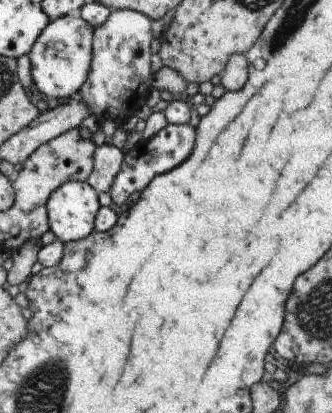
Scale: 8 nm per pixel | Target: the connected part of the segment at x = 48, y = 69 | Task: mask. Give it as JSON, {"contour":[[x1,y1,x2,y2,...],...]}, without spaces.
{"contour":[[61,16,60,18,50,21,32,45,28,55,31,60,33,82,36,88,46,94,53,103,60,100,60,98,76,96,81,86,86,82,93,58,93,32,93,26,89,22,86,22,84,17]]}

